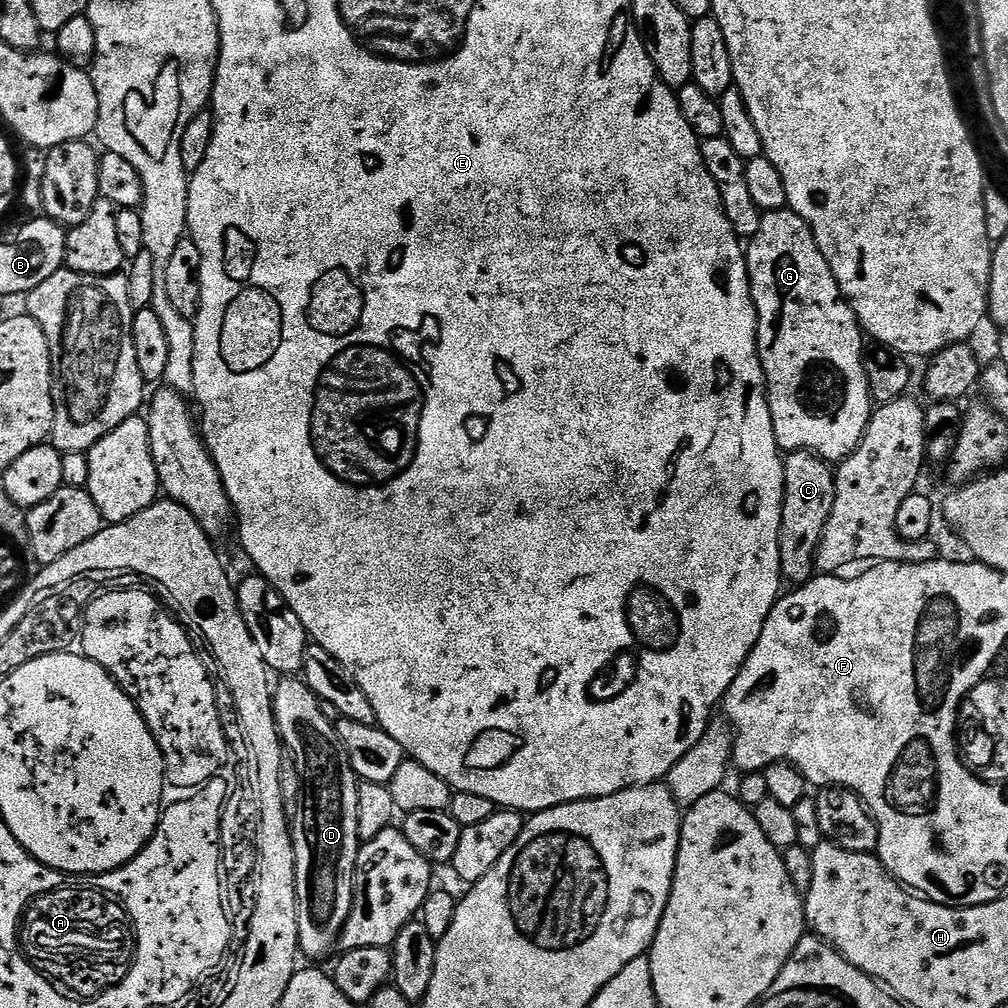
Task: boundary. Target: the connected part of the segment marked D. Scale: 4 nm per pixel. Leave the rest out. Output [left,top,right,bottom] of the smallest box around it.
[272,678,362,962]

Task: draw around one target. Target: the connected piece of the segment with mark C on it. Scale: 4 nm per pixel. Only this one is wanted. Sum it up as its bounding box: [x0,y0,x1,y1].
[780,452,836,586]

